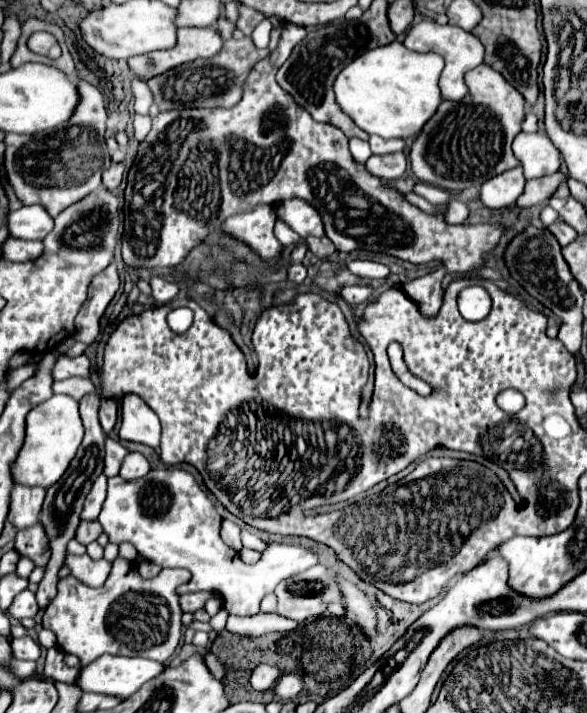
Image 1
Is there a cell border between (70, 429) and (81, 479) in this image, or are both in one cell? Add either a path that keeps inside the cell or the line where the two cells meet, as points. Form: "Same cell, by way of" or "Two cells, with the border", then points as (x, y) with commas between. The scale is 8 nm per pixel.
Two cells, with the border (46, 490), (64, 476), (81, 446), (85, 434), (85, 426), (80, 416), (79, 402)

